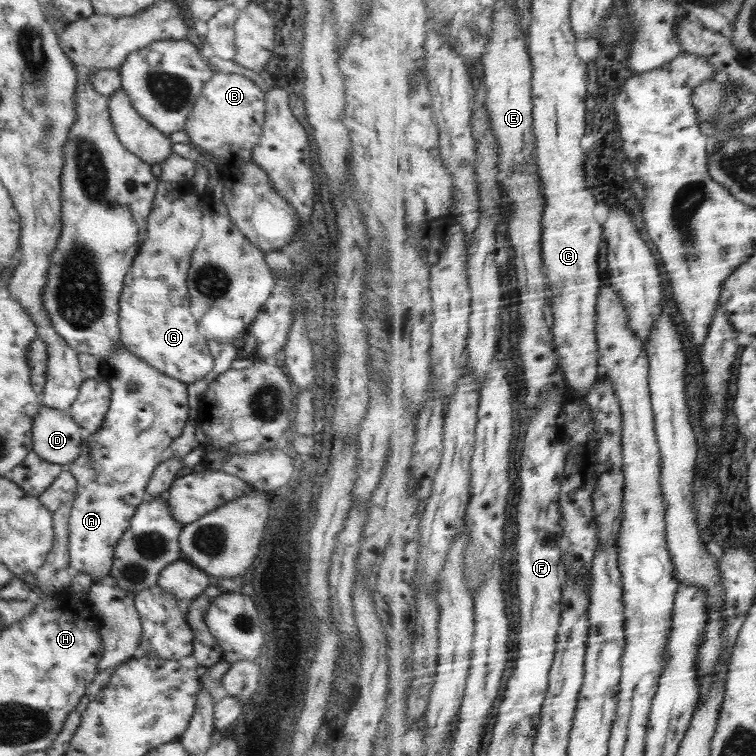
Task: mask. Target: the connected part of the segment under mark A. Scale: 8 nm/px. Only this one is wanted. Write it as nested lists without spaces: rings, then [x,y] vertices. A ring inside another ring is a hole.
[[[122,342],[116,343],[116,351],[105,360],[104,372],[100,376],[111,388],[108,413],[104,416],[102,428],[98,429],[98,432],[85,433],[78,458],[64,466],[77,480],[76,496],[69,518],[70,567],[73,572],[89,574],[94,581],[106,576],[112,569],[115,546],[130,526],[130,519],[138,505],[148,500],[145,488],[154,469],[172,456],[170,443],[183,433],[190,418],[187,384],[152,368],[134,356],[134,353],[124,349]],[[120,468],[126,468],[126,472],[130,472],[130,480],[126,484],[114,482],[114,472]]]

